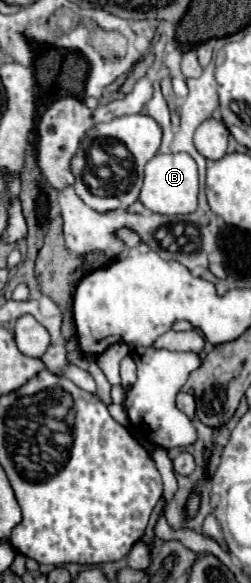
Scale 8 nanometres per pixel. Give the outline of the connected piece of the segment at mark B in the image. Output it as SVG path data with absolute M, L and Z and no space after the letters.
M156 153L146 163L146 175L144 185L140 191L140 203L160 215L188 215L196 211L198 199L198 169L196 161L188 153L176 153L176 155L164 155Z

